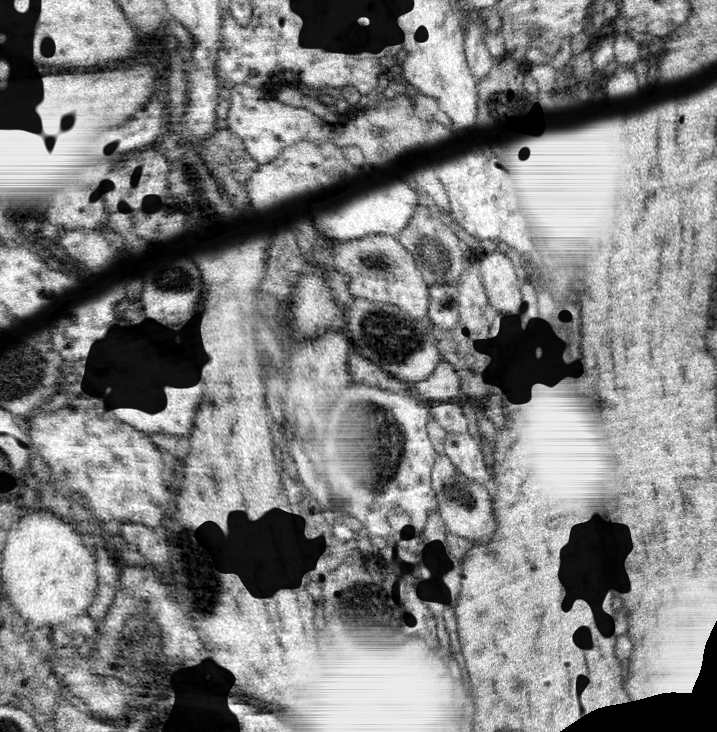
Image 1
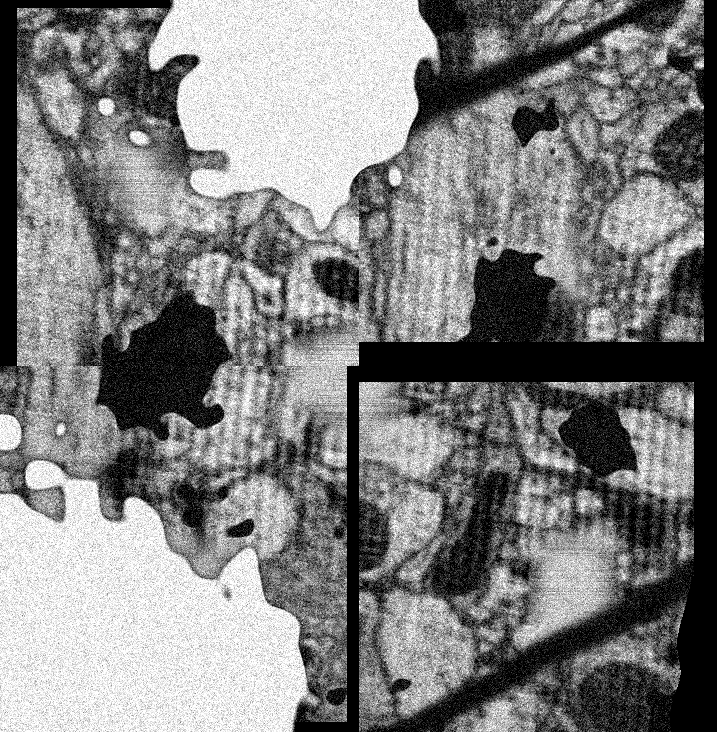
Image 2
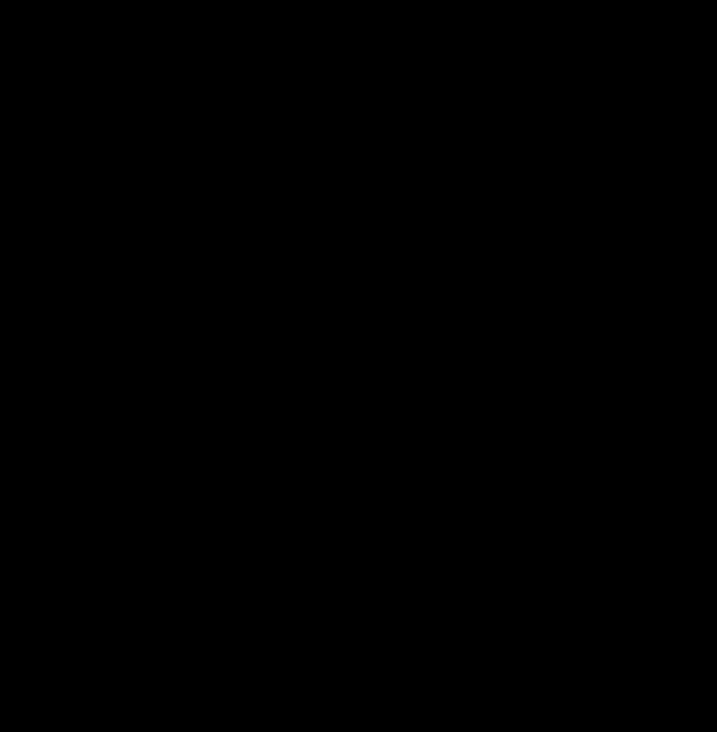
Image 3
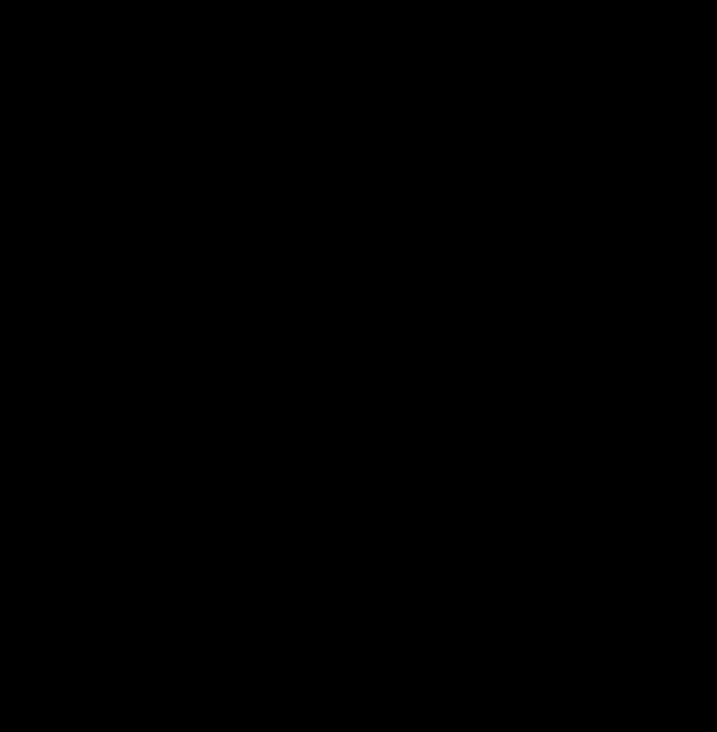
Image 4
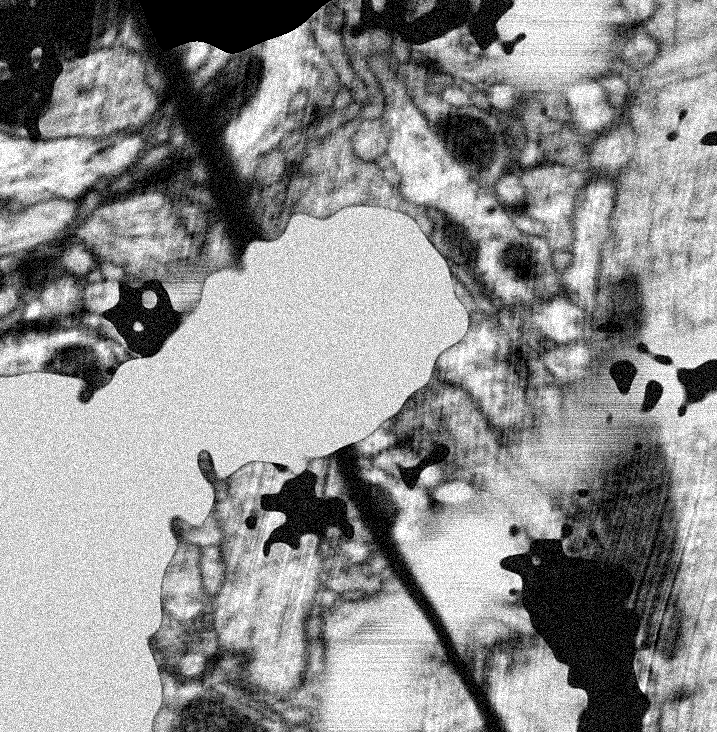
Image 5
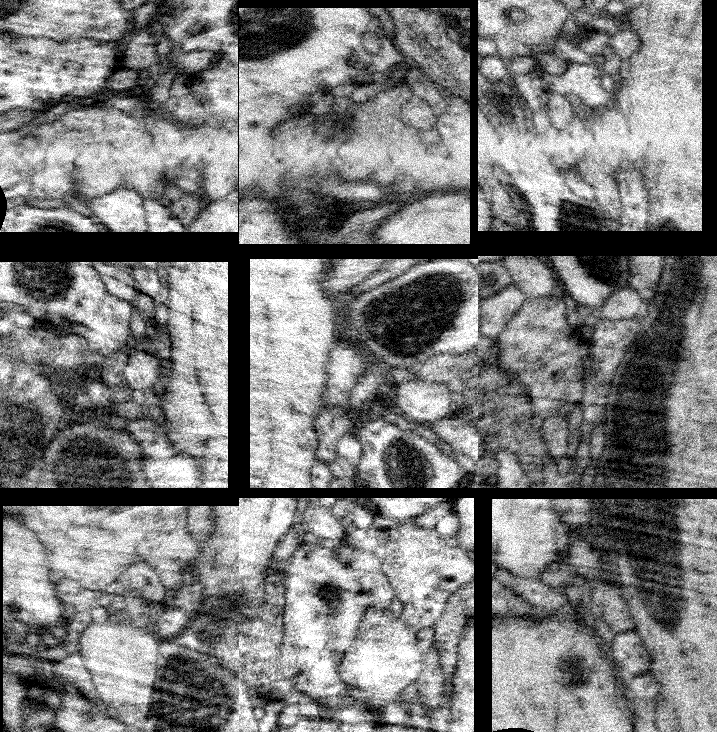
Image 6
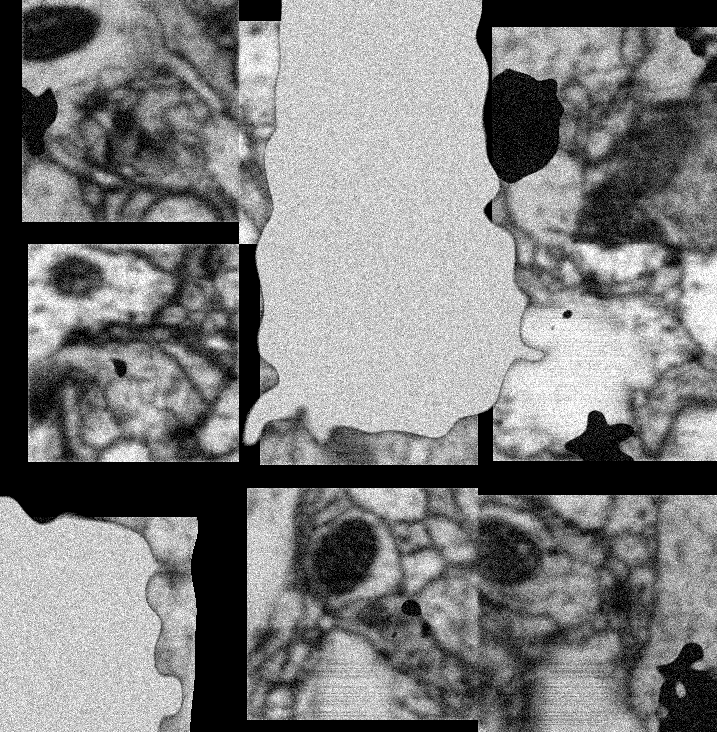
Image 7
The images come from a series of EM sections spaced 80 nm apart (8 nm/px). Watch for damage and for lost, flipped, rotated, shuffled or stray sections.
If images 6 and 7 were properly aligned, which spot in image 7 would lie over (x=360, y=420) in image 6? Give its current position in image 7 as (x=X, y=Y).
(x=288, y=668)

